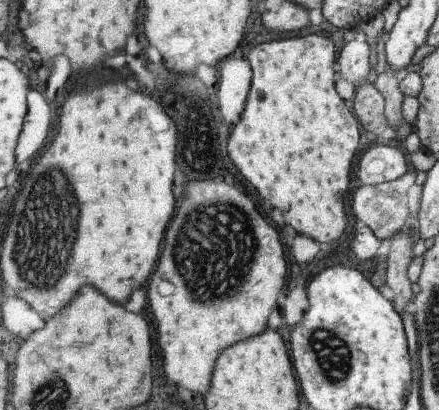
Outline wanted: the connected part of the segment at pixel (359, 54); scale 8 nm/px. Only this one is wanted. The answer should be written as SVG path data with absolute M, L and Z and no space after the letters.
M357 37L342 47L341 58L338 60L341 65L342 78L351 82L355 87L366 82L369 72L369 55L371 49L367 43Z

